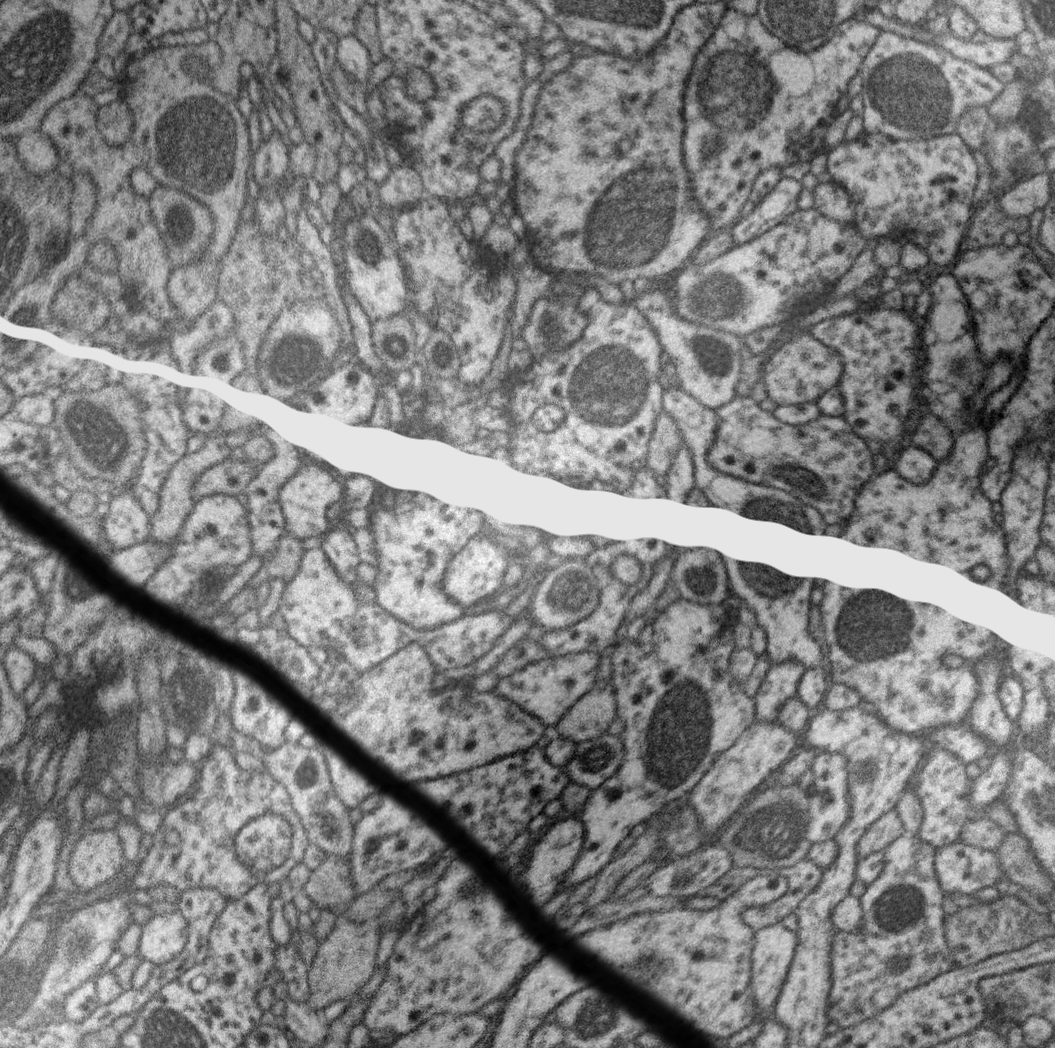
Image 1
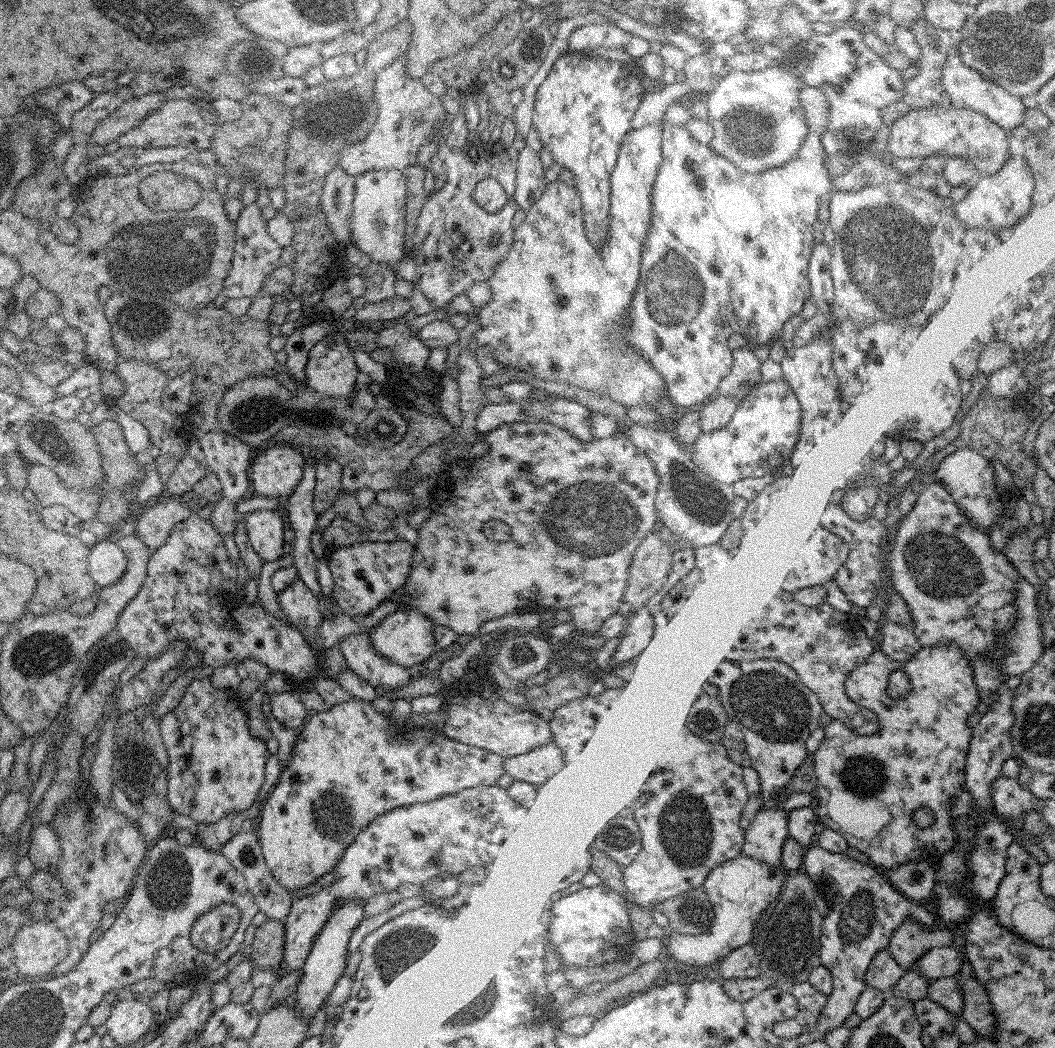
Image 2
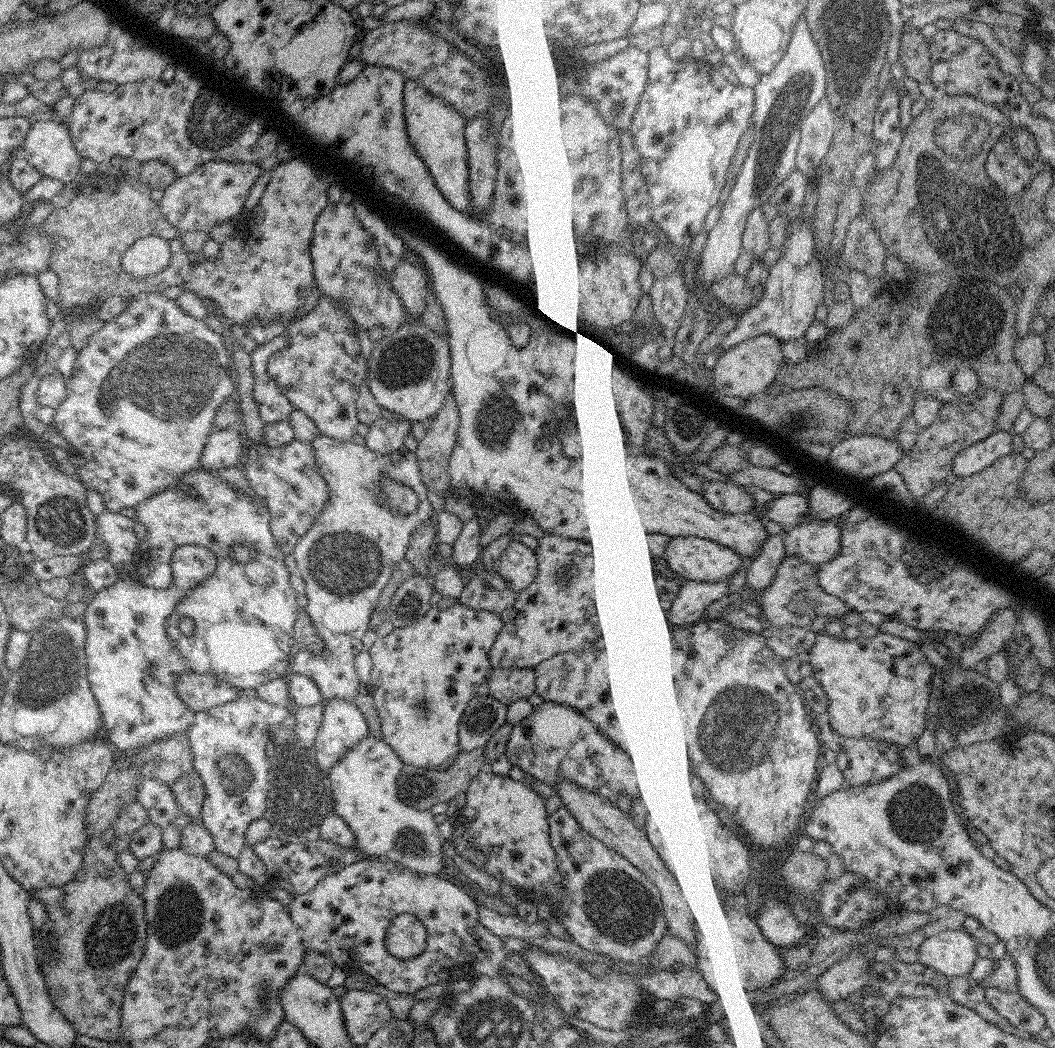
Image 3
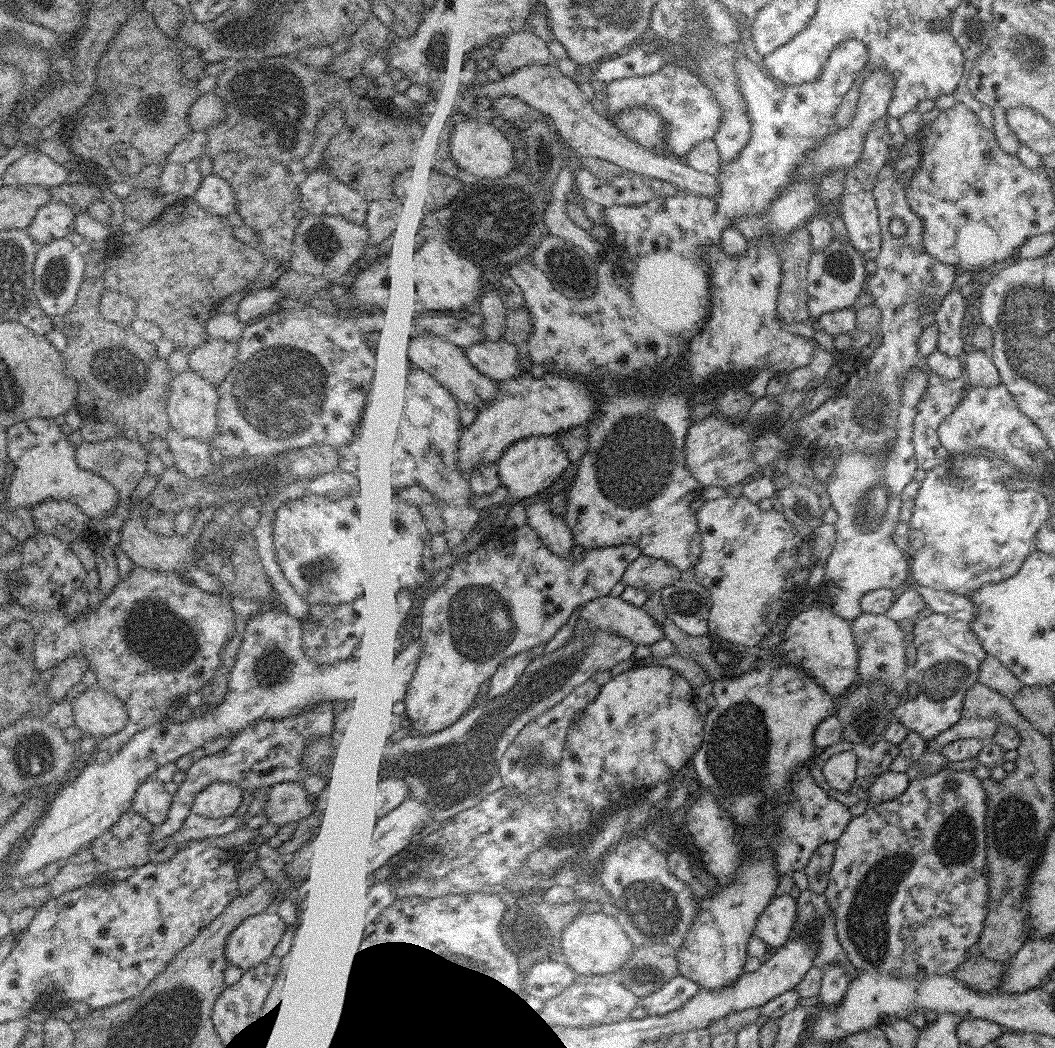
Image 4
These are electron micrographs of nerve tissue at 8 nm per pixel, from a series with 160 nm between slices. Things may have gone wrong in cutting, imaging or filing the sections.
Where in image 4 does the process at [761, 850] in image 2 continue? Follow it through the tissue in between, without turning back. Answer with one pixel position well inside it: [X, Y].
[819, 642]

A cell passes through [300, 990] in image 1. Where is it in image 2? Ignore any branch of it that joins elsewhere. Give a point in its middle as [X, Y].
[241, 1022]

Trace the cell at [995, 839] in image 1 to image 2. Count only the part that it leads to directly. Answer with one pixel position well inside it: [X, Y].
[947, 992]

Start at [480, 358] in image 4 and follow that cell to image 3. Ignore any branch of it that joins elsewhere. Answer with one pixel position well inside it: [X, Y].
[787, 510]

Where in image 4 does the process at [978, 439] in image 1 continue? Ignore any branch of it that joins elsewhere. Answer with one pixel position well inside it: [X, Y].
[970, 531]

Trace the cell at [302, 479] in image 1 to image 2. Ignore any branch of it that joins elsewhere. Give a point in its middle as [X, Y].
[265, 531]

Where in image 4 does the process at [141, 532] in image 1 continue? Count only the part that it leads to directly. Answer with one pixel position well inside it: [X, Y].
[193, 402]

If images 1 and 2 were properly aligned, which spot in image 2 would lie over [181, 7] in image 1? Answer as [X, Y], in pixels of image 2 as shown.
[157, 130]

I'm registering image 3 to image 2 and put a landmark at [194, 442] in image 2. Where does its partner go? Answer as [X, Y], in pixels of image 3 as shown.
[896, 464]

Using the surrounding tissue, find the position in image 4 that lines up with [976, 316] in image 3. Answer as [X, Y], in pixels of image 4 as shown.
[249, 87]

